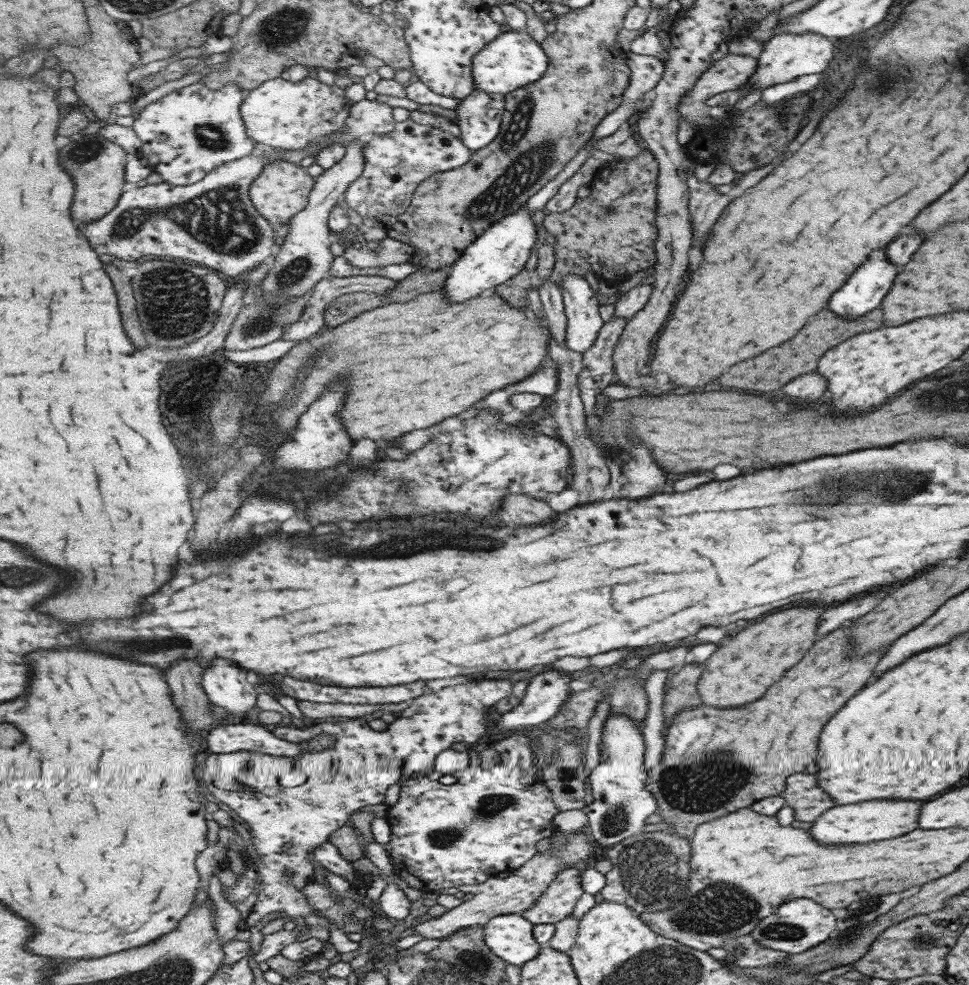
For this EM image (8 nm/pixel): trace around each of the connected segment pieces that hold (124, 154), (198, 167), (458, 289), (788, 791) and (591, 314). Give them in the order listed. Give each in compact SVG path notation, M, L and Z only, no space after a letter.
M100 134L85 138L79 137L79 142L71 142L61 152L61 164L71 172L77 192L75 204L71 212L75 220L95 222L109 214L118 206L119 199L129 187L126 182L126 164L132 155L122 146L103 138Z
M202 81L177 89L147 105L136 118L133 128L143 141L141 156L146 158L154 172L160 174L164 182L187 186L197 184L211 171L225 163L249 156L261 144L248 136L247 125L242 117L242 104L247 91L236 82L226 84L221 90L211 90Z
M527 206L492 224L462 254L453 267L443 289L448 292L450 303L460 303L479 296L486 290L494 290L511 279L514 279L527 263L531 262L531 254L537 242L537 224L533 222L533 214Z
M791 773L786 776L785 788L780 792L784 804L793 809L799 822L814 822L818 816L831 808L835 801L818 787L816 773Z
M573 272L564 278L561 292L567 318L567 347L587 354L604 325L596 290L583 275Z

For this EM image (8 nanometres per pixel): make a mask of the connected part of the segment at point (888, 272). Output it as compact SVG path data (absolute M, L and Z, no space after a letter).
M883 248L869 252L867 258L863 260L863 264L859 264L853 270L853 274L845 280L845 284L839 290L835 290L835 294L831 294L829 310L845 320L856 319L858 316L865 315L866 312L881 304L881 300L889 292L895 276L897 276L897 264L887 260Z

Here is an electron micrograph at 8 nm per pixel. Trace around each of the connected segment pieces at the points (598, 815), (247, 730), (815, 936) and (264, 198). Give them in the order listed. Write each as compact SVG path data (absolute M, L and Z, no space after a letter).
M615 713L609 715L605 719L603 729L601 731L602 742L606 748L600 756L598 765L591 771L589 775L589 795L590 801L583 809L588 819L588 831L591 834L593 842L601 848L607 848L617 844L620 840L626 839L631 835L637 835L641 832L645 818L656 812L658 804L656 800L645 788L643 782L647 778L646 770L643 769L643 738L640 733L643 722L637 722L633 719L628 719L625 713Z
M226 723L223 725L214 725L208 729L205 737L205 745L207 752L217 754L231 754L243 750L255 752L262 752L263 754L270 754L271 756L287 756L294 757L301 753L308 753L309 751L319 752L327 750L329 747L335 746L337 739L332 734L320 734L317 738L303 743L291 743L287 740L278 738L278 736L269 729L268 726L262 724L253 725L247 723Z
M800 898L781 904L773 914L762 918L749 934L756 940L755 944L761 948L797 955L823 943L837 929L838 925L831 909L823 908L823 905L817 904L814 900Z
M282 159L271 161L250 186L250 197L258 211L277 225L287 225L290 220L306 209L316 178L309 176L305 167Z

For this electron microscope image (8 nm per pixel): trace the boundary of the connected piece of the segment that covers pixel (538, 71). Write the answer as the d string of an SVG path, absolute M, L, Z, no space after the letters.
M507 31L479 52L474 60L474 83L476 90L491 94L509 95L532 82L541 80L549 69L549 56L542 48L542 43L533 40L523 31Z

